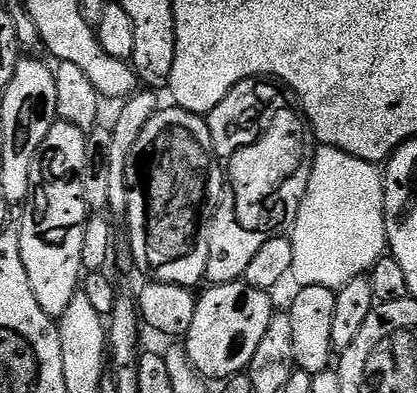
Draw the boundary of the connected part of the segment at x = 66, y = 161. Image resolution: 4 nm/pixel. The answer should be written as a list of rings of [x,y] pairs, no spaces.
[[[55,121],[52,131],[44,135],[44,143],[40,143],[40,151],[32,163],[30,193],[21,210],[23,211],[22,225],[17,226],[20,255],[24,259],[24,271],[28,271],[28,283],[32,283],[32,295],[36,295],[36,303],[44,307],[46,314],[55,319],[61,319],[64,311],[68,311],[68,303],[72,303],[72,299],[79,293],[80,282],[84,276],[81,251],[88,220],[88,208],[84,201],[81,177],[84,171],[86,140],[87,134],[72,123]]]

